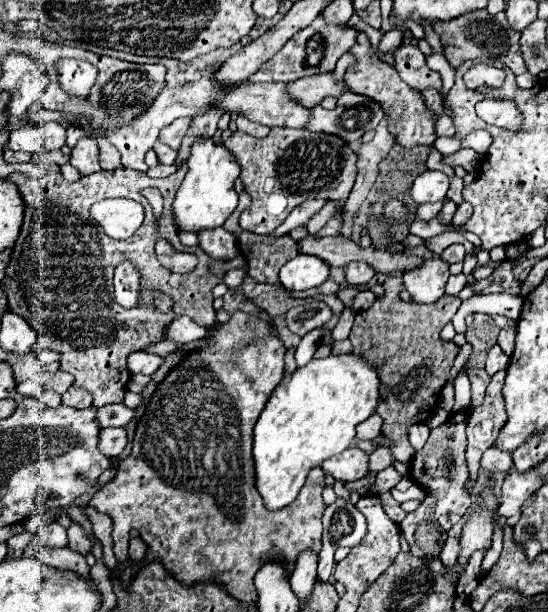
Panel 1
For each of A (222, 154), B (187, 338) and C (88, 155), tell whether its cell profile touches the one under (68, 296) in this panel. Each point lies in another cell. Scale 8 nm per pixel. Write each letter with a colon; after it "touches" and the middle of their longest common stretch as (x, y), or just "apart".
A: touches (175, 196)
B: touches (179, 316)
C: touches (90, 173)

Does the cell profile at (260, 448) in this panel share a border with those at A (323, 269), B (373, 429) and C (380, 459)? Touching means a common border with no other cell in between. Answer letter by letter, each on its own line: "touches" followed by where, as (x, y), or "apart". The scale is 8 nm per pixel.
A: apart
B: touches (359, 423)
C: touches (368, 462)

